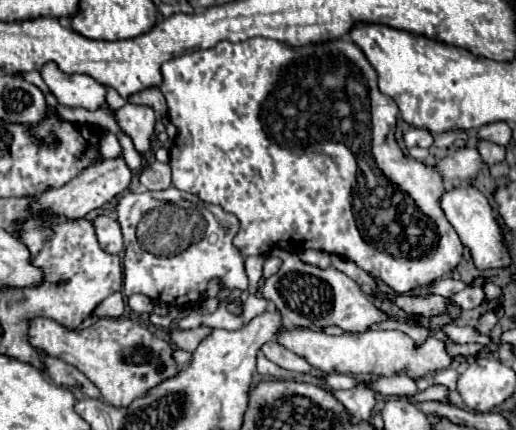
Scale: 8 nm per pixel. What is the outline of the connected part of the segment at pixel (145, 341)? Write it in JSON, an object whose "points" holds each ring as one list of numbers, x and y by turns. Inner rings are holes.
{"points":[[102,317,92,327,82,331,66,329,52,319,34,319,28,335,32,345,40,345,40,349,52,353,52,357,62,353,60,359,80,369,100,389,102,399,116,409,132,405,132,401,146,397,162,381,168,381,180,373,180,367,172,355,172,345,158,339,134,319]]}

